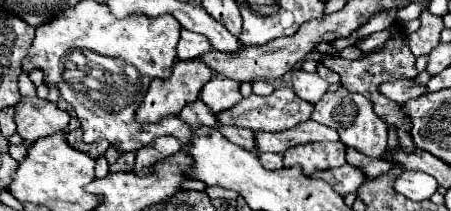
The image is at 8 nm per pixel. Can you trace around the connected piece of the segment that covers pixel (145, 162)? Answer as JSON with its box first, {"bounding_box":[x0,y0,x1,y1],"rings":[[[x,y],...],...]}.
{"bounding_box":[134,136,182,174],"rings":[[[164,136],[164,138],[156,138],[156,142],[140,148],[136,152],[136,164],[134,164],[134,172],[136,174],[146,174],[148,168],[172,154],[176,154],[182,148],[182,142],[176,136]]]}

